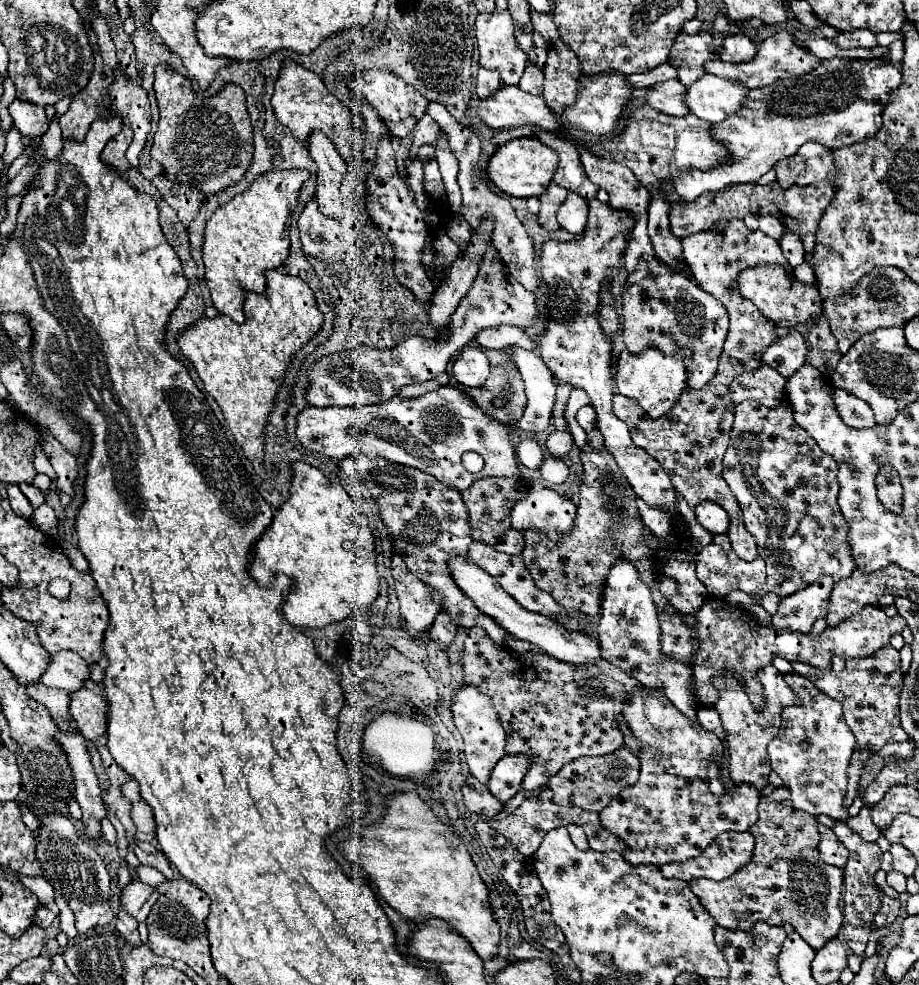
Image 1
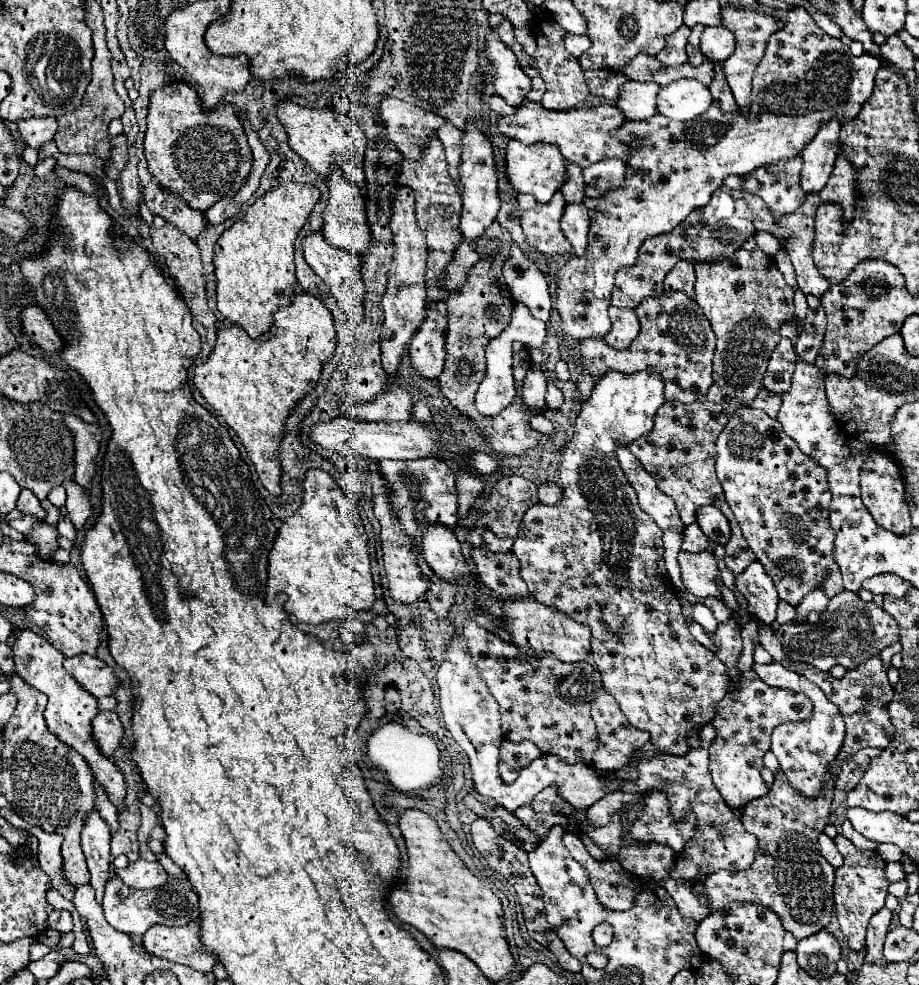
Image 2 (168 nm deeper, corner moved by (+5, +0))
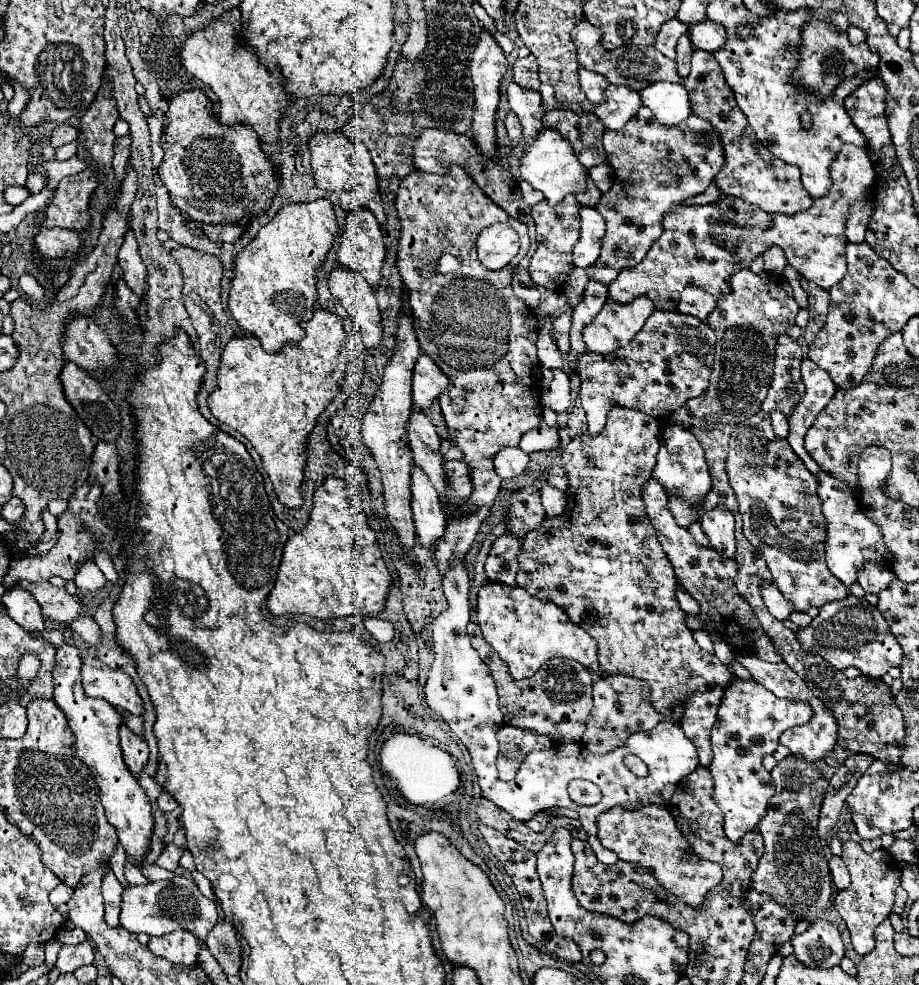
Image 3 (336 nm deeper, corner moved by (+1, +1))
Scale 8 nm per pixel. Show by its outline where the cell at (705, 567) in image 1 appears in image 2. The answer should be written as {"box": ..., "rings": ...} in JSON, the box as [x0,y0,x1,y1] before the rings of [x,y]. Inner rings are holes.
{"box":[735,562,779,624],"rings":[[[751,562],[741,574],[735,576],[735,588],[745,596],[749,616],[755,616],[767,624],[775,620],[779,596],[775,594],[775,586],[759,562]]]}

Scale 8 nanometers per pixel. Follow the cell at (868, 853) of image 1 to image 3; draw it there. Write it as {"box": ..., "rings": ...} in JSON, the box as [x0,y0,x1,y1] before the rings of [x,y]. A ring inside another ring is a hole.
{"box":[833,841,901,955],"rings":[[[845,841],[843,843],[841,859],[845,861],[845,865],[849,869],[851,887],[845,889],[845,891],[839,891],[835,895],[833,905],[835,905],[835,909],[839,911],[839,915],[843,917],[843,921],[849,927],[851,945],[853,945],[855,953],[867,955],[867,953],[871,953],[875,949],[875,927],[883,919],[887,919],[889,913],[891,913],[895,889],[901,883],[899,863],[885,849],[879,849],[879,851],[873,851],[873,853],[865,853],[861,849],[861,845],[855,843],[855,841]]]}

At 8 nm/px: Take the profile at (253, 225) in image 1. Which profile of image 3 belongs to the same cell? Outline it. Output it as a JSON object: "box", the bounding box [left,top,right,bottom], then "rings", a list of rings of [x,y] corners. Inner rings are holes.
{"box":[229,199,339,353],"rings":[[[319,199],[303,205],[287,205],[287,209],[281,209],[239,255],[231,281],[229,311],[245,331],[263,341],[267,353],[279,353],[285,343],[295,343],[305,337],[299,323],[313,317],[317,303],[317,271],[323,267],[333,247],[337,231],[339,225],[331,201]]]}

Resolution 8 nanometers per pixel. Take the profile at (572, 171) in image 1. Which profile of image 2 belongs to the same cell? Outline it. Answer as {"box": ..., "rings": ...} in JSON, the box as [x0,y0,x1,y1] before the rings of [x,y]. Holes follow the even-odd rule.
{"box":[561,162,585,202],"rings":[[[573,162],[567,164],[567,182],[561,186],[561,194],[567,202],[583,202],[585,198],[585,182],[581,176],[581,166],[575,166]]]}

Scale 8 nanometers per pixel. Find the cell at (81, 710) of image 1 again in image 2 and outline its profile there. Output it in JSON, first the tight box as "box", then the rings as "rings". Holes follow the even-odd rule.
{"box":[91,710,123,756],"rings":[[[101,710],[91,720],[91,732],[93,732],[93,740],[99,748],[99,752],[103,756],[113,756],[115,748],[121,742],[121,736],[123,736],[123,724],[121,724],[117,712]]]}

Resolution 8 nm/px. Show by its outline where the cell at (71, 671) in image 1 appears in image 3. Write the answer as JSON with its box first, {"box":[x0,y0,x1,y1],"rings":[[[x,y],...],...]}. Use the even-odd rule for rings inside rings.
{"box":[83,657,143,715],"rings":[[[83,657],[83,687],[89,697],[105,699],[113,707],[121,707],[131,715],[143,715],[143,701],[133,679],[123,671],[107,667],[99,659]]]}

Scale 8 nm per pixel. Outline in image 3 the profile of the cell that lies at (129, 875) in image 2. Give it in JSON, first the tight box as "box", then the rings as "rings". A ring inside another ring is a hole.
{"box":[157,843,185,871],"rings":[[[167,843],[165,849],[163,849],[163,853],[161,853],[161,857],[159,857],[159,861],[157,861],[157,865],[163,867],[163,869],[169,869],[169,871],[175,871],[177,865],[179,865],[179,859],[183,855],[183,851],[185,851],[185,847],[175,845],[175,843]]]}

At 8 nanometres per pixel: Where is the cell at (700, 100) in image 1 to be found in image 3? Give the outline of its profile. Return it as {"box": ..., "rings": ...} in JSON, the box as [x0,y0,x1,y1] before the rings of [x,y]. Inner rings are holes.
{"box":[639,83,691,125],"rings":[[[653,83],[639,91],[641,103],[653,111],[661,125],[679,125],[691,115],[687,89],[681,83]]]}

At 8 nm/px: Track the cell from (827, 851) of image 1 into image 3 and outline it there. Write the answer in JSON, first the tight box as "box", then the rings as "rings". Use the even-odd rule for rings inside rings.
{"box":[829,857,849,889],"rings":[[[831,857],[829,871],[831,871],[831,877],[833,877],[835,889],[847,889],[849,887],[849,873],[847,873],[847,867],[843,865],[841,857]]]}

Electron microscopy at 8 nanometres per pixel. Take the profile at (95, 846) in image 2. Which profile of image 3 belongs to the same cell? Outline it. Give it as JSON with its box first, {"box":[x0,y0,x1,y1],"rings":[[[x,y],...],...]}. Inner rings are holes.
{"box":[103,865,123,927],"rings":[[[103,865],[105,877],[103,877],[103,899],[105,899],[105,923],[109,927],[121,927],[119,913],[121,913],[121,895],[123,887],[113,875],[109,865]]]}

